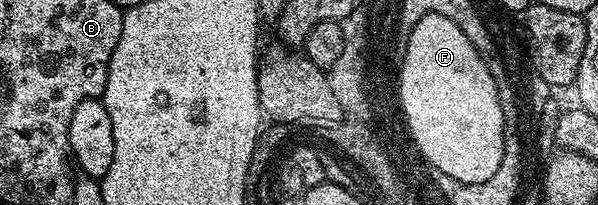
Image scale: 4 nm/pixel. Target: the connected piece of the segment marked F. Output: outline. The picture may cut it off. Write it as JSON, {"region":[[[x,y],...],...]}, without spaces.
{"region":[[[424,16],[408,31],[407,38],[410,39],[404,42],[402,71],[397,86],[404,100],[404,112],[410,114],[415,147],[426,153],[440,172],[452,176],[452,180],[472,183],[481,177],[489,177],[496,169],[490,164],[490,152],[494,150],[490,144],[490,94],[498,90],[487,59],[478,53],[468,36],[448,20],[448,16]]]}

